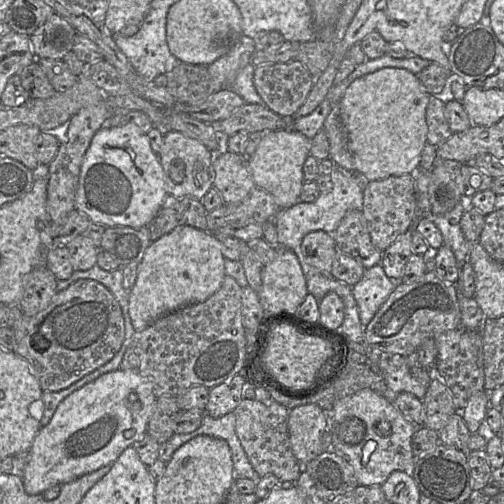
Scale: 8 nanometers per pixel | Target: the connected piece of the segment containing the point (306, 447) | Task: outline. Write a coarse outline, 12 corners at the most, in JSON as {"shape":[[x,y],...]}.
{"shape":[[316,404],[290,410],[292,451],[305,465],[322,451],[329,412]]}

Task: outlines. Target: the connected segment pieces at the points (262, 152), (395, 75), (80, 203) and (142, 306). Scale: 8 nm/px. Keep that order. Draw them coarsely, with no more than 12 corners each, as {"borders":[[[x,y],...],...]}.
{"borders":[[[264,133],[248,166],[280,209],[300,201],[311,140]],[[399,68],[339,103],[365,181],[415,174],[430,96]],[[136,125],[99,129],[75,209],[92,223],[147,227],[167,197]],[[183,225],[146,249],[129,292],[134,330],[206,301],[225,258]]]}

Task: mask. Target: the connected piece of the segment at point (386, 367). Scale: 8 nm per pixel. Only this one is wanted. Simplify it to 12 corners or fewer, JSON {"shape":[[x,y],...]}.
{"shape":[[385,353],[369,358],[381,371],[388,393],[409,392],[423,400],[427,386],[411,367],[389,364]]}

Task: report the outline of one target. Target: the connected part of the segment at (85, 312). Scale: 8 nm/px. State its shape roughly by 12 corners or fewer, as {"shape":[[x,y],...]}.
{"shape":[[78,280],[11,329],[43,392],[114,358],[118,301]]}

